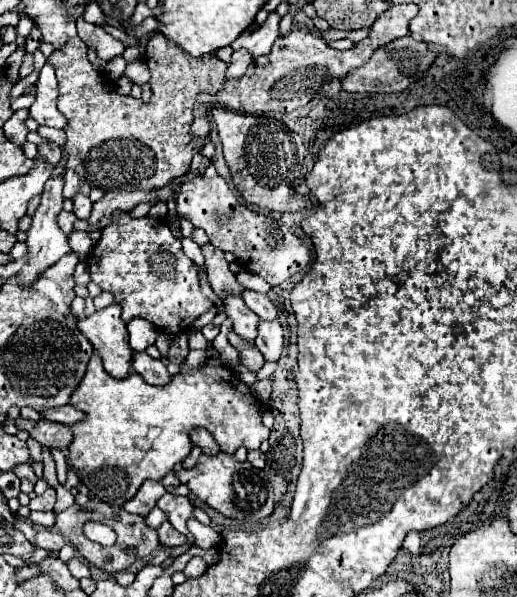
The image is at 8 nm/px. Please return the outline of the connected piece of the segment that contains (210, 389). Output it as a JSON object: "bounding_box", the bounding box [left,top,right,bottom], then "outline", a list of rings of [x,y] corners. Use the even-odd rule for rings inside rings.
{"bounding_box":[68,354,270,506],"outline":[[[94,354],[88,364],[84,384],[76,388],[70,404],[82,410],[86,418],[80,420],[80,424],[72,426],[74,440],[68,448],[70,452],[68,464],[80,472],[82,482],[90,488],[94,496],[116,506],[122,506],[124,502],[128,502],[142,486],[144,480],[162,480],[168,472],[174,470],[176,464],[180,464],[190,454],[192,428],[206,428],[218,442],[220,450],[226,454],[234,454],[240,446],[246,446],[248,450],[256,450],[264,440],[268,440],[268,434],[270,434],[270,430],[262,424],[260,400],[254,396],[252,388],[236,380],[230,368],[214,366],[210,362],[196,368],[182,364],[180,374],[172,376],[168,384],[152,386],[138,372],[130,374],[126,380],[112,378],[104,370],[102,358]]]}

